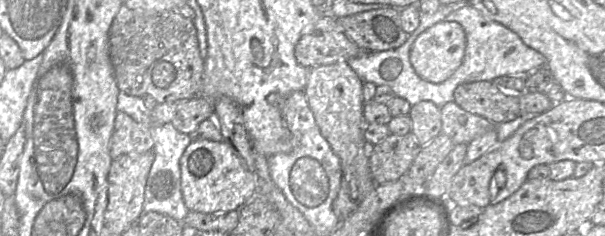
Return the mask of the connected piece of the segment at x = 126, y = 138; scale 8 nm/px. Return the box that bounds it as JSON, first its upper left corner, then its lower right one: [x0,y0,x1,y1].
[110,111,153,159]

